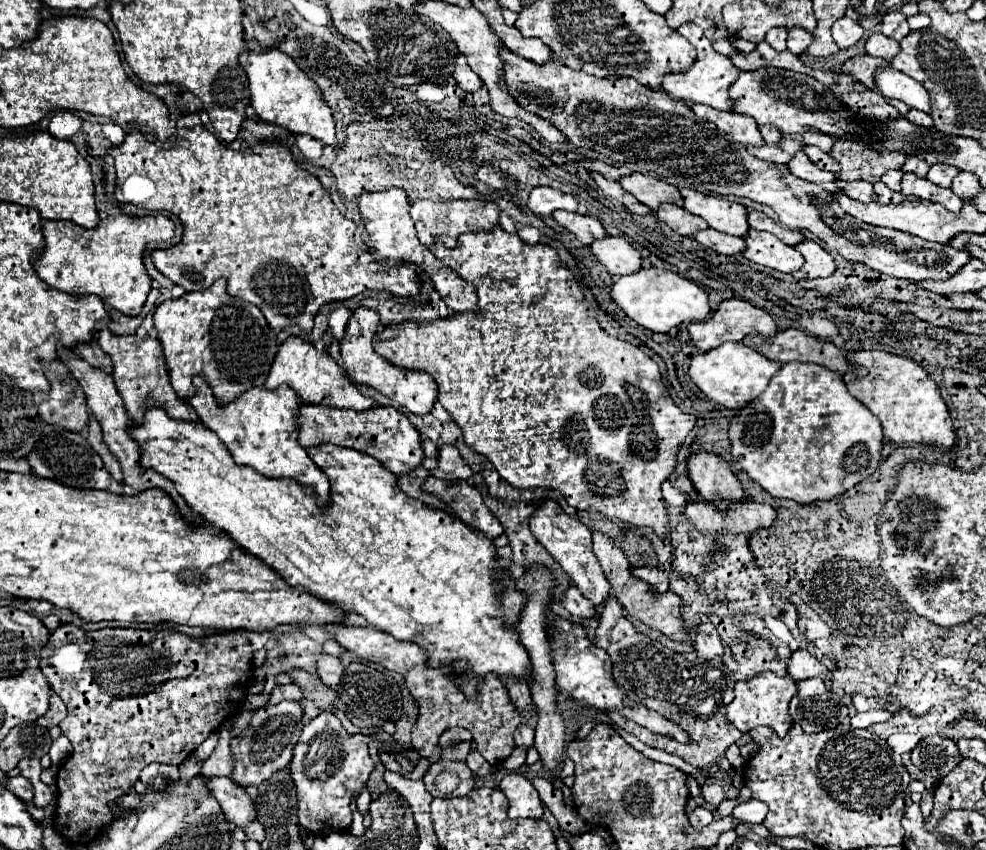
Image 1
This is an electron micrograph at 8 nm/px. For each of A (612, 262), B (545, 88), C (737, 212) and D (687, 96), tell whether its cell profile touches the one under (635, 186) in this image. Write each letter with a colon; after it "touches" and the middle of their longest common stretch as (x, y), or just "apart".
A: apart
B: touches (658, 178)
C: touches (681, 197)
D: apart

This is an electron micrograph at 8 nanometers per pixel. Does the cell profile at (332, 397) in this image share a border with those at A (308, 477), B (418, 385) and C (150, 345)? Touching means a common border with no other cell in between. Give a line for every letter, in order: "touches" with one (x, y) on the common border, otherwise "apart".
A: touches (286, 384)
B: touches (349, 378)
C: apart

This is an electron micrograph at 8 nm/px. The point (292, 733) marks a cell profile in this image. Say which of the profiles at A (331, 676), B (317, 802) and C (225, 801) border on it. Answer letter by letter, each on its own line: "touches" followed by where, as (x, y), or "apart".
A: apart
B: touches (294, 745)
C: touches (236, 783)

